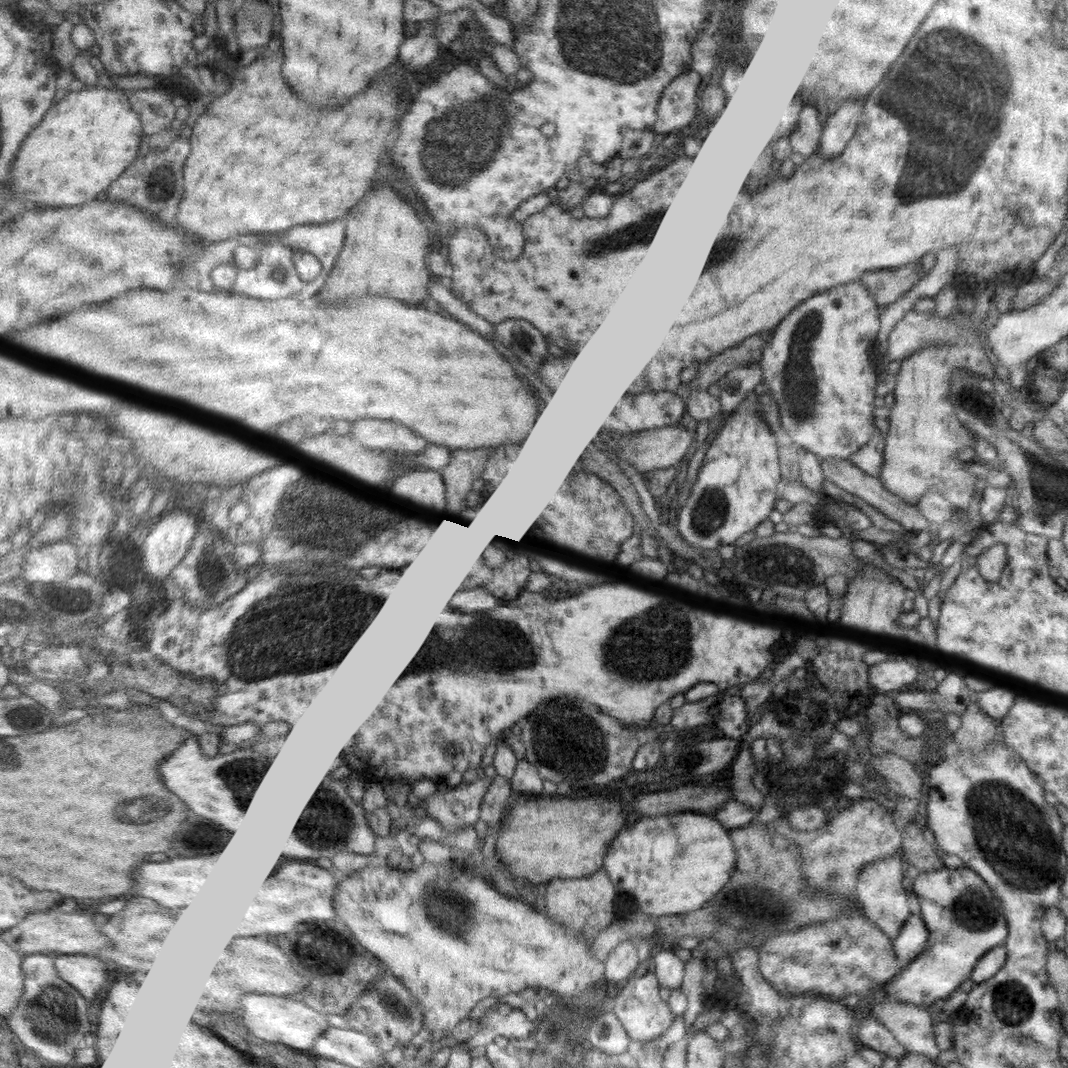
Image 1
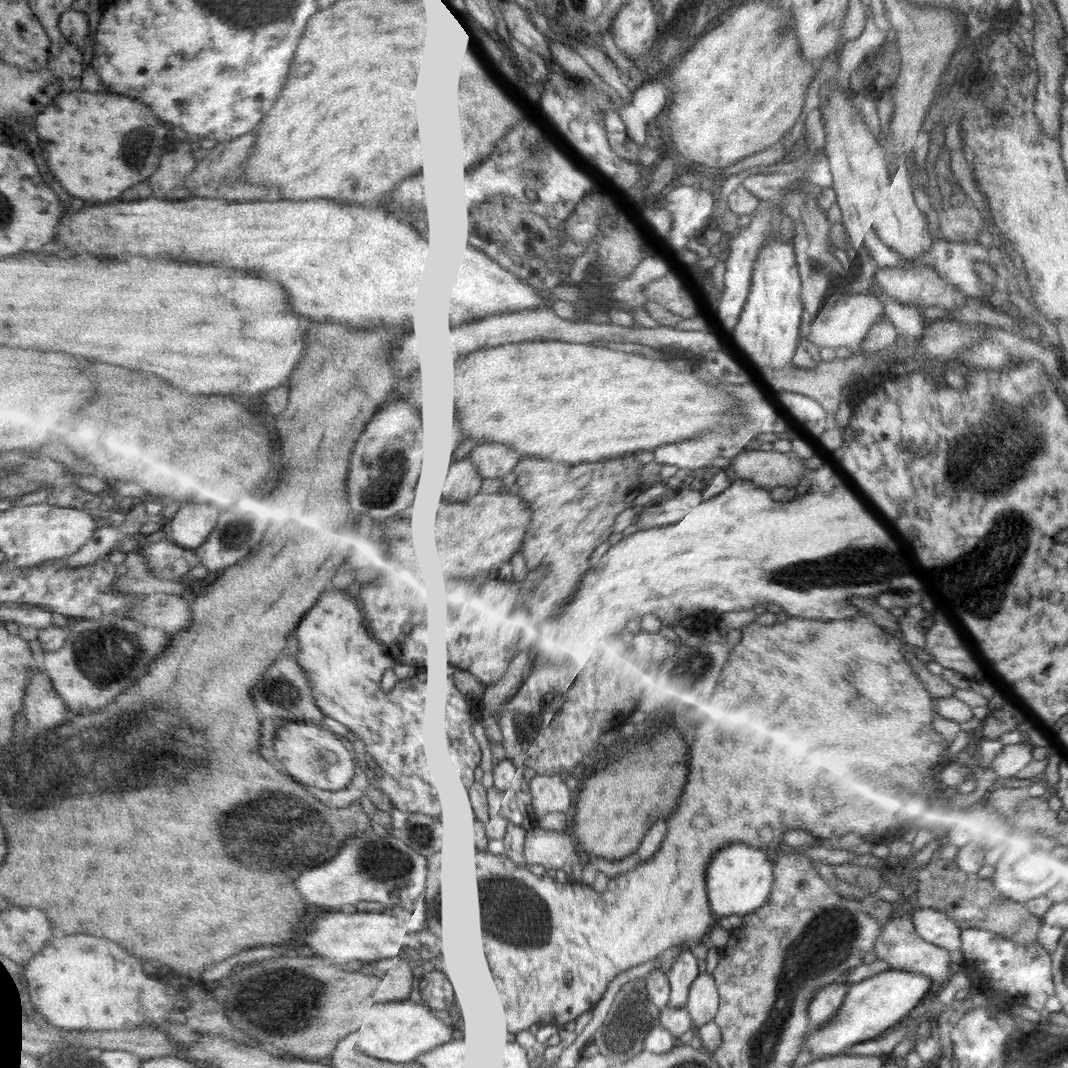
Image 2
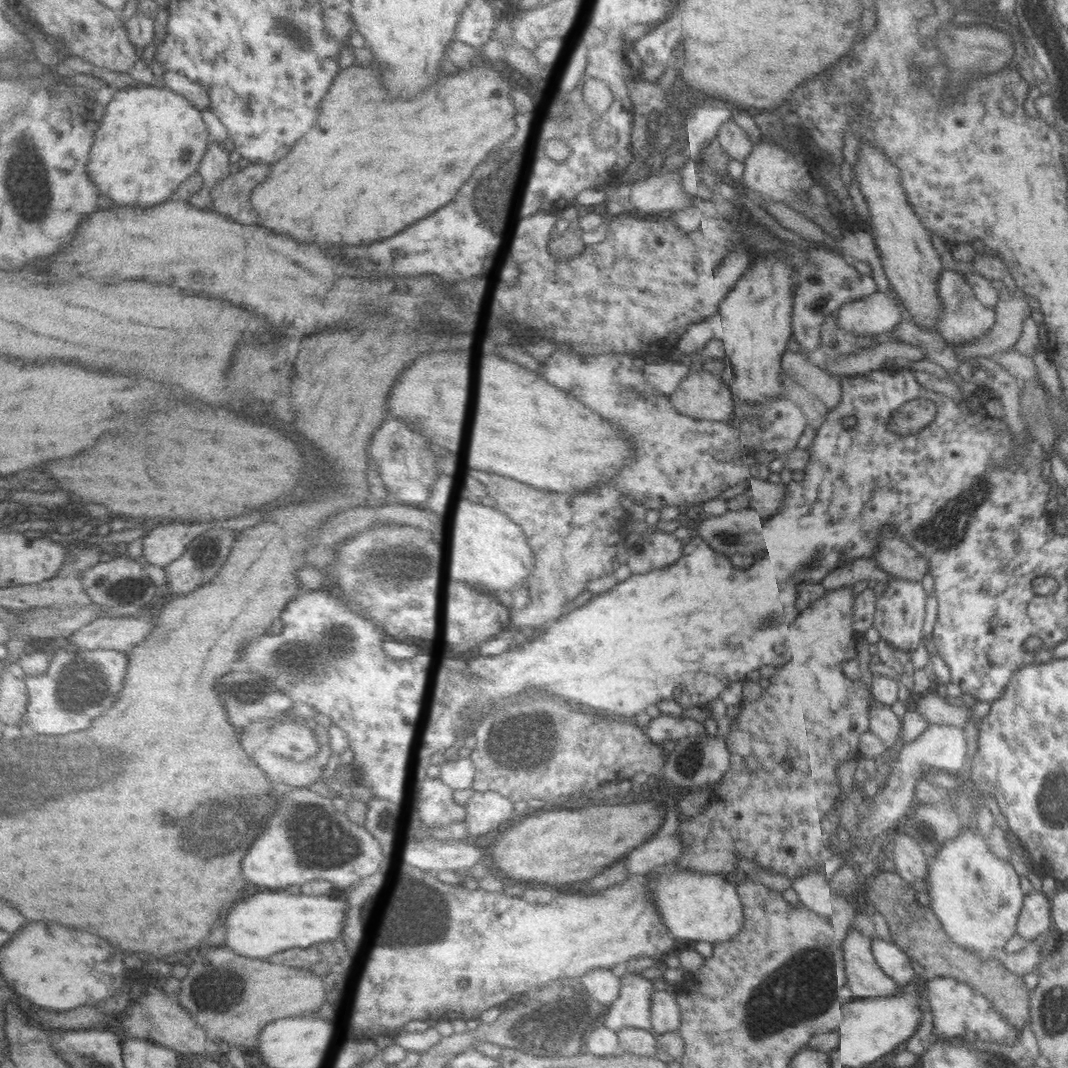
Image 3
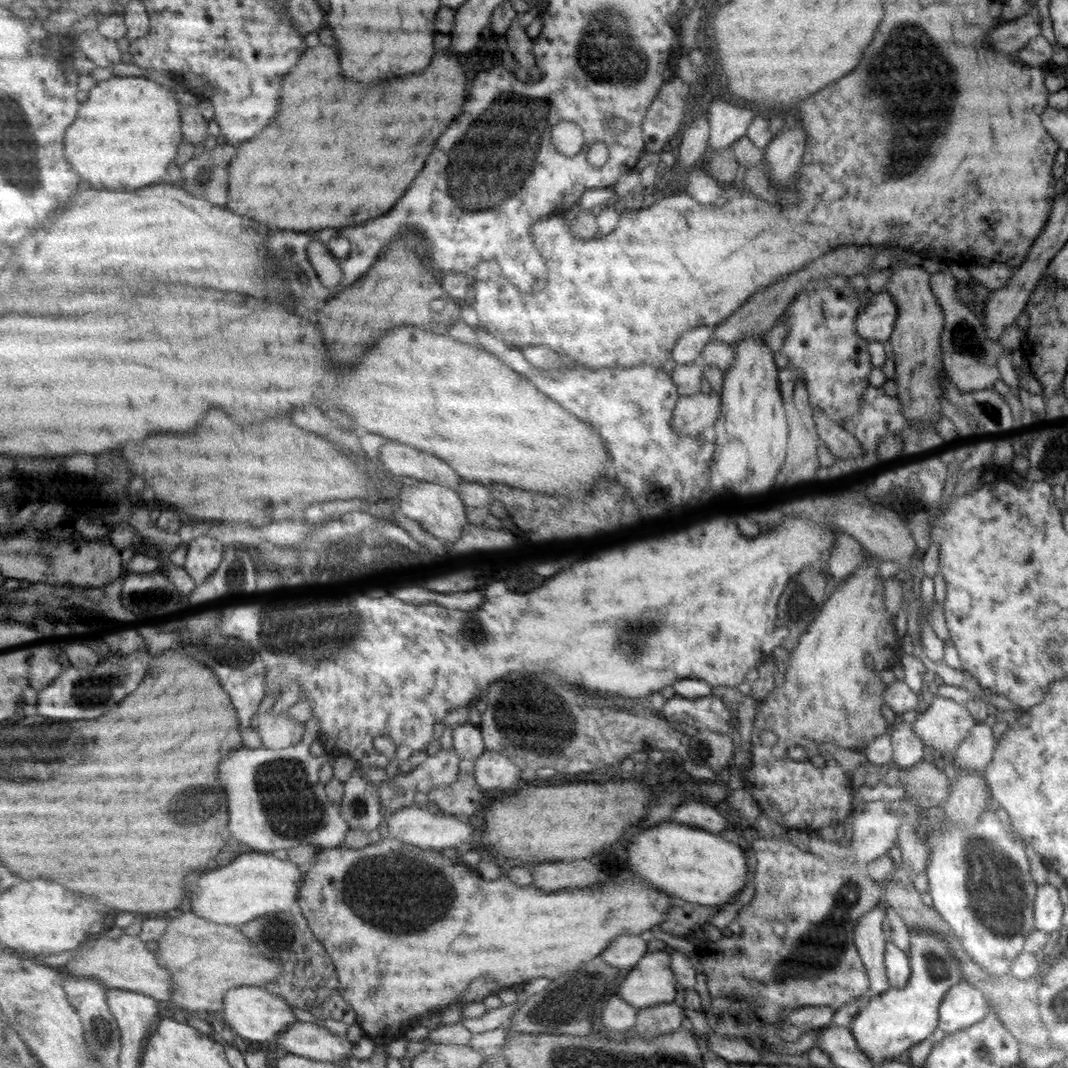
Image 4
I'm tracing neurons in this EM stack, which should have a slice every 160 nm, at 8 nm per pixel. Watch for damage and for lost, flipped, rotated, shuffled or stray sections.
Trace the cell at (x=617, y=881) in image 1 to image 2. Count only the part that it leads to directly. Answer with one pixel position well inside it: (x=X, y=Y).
(x=741, y=880)

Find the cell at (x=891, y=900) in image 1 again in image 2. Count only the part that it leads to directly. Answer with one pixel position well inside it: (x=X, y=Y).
(x=897, y=944)

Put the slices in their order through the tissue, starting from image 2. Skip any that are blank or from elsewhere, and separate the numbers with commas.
2, 3, 4, 1

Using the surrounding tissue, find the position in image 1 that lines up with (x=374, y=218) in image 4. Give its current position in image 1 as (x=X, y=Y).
(x=347, y=208)

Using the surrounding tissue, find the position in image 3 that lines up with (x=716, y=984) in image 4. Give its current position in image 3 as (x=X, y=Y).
(x=694, y=1017)

